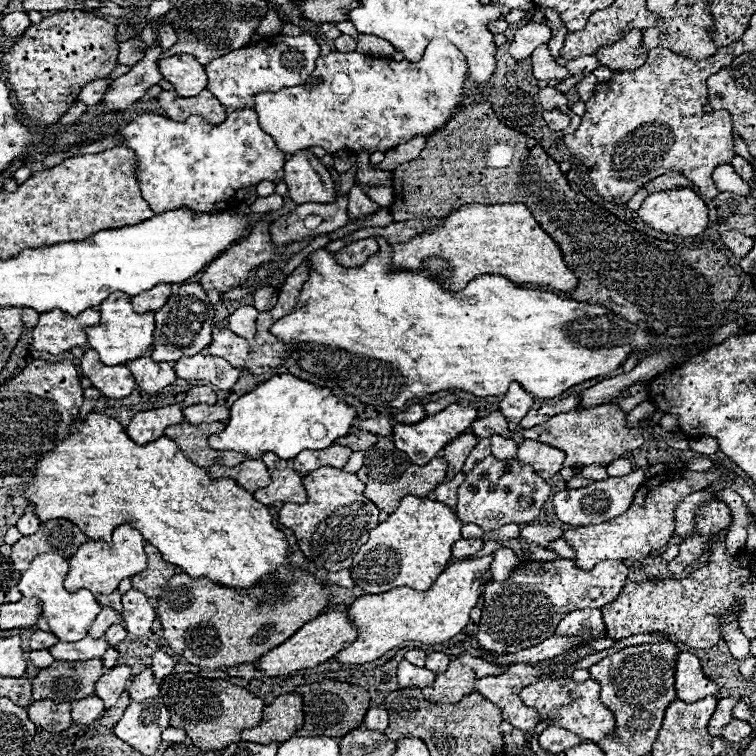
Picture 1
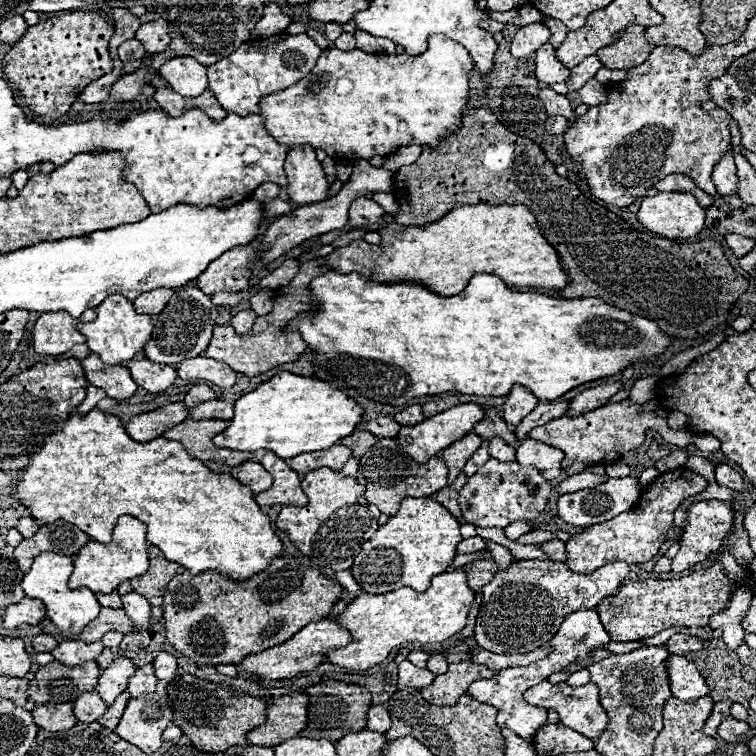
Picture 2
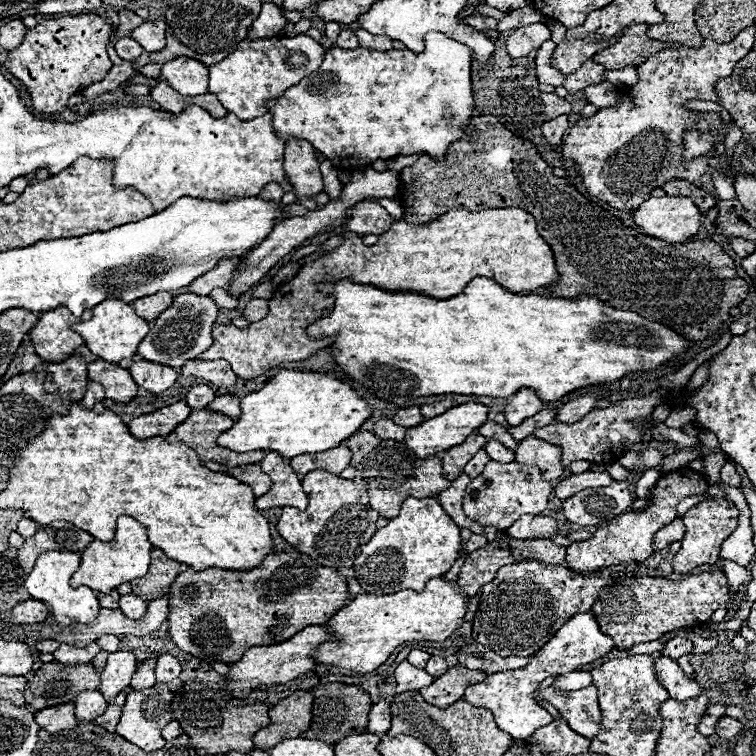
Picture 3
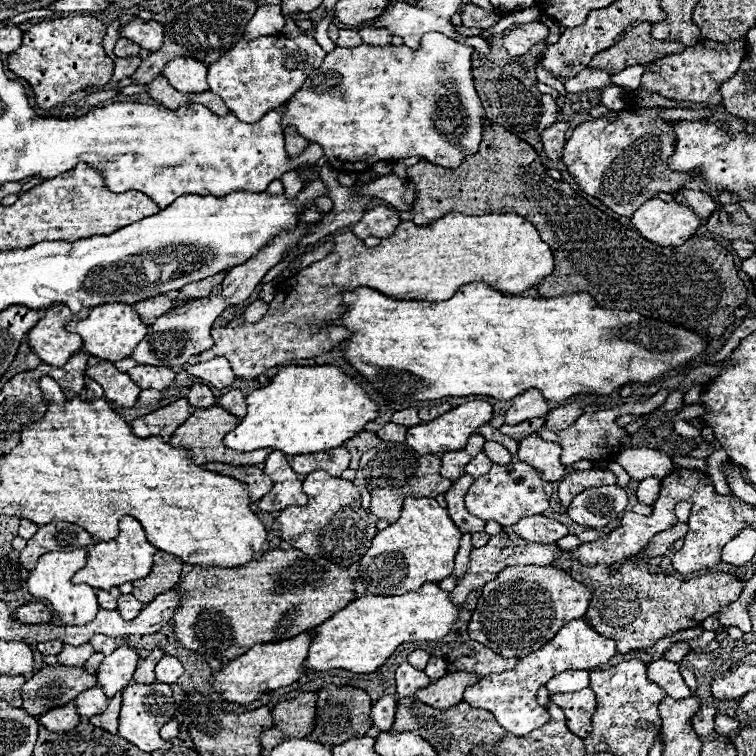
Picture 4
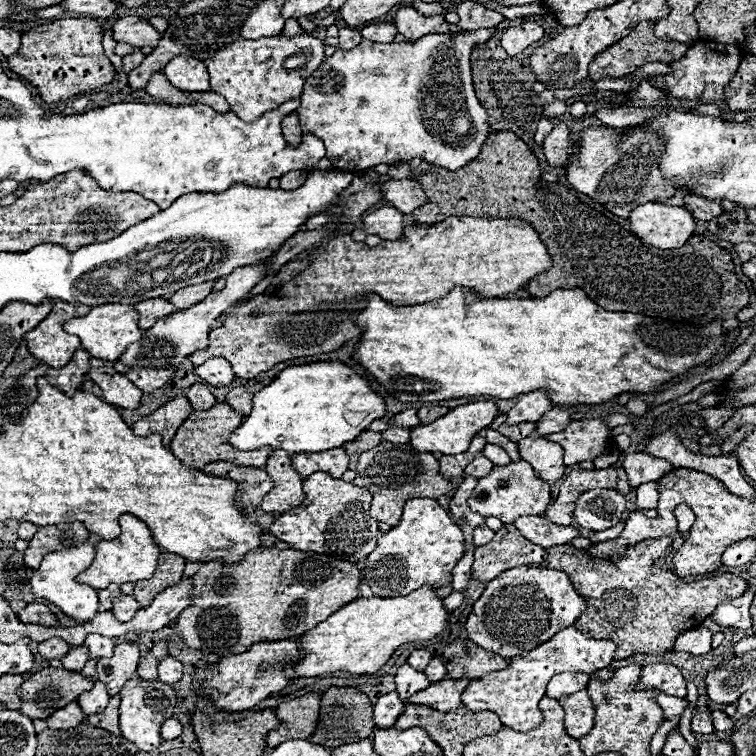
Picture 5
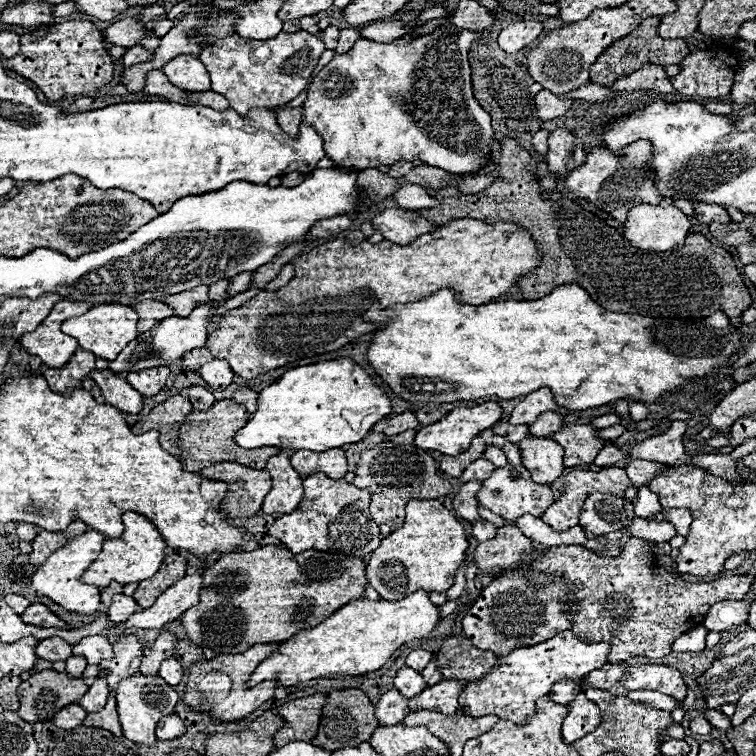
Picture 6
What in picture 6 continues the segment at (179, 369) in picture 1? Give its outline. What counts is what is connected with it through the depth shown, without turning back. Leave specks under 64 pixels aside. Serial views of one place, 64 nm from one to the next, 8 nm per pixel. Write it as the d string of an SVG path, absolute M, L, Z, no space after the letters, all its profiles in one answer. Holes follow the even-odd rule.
M212 360L208 364L204 364L198 374L208 382L208 386L212 386L214 390L226 390L232 380L234 380L234 372L230 370L230 364L226 360Z

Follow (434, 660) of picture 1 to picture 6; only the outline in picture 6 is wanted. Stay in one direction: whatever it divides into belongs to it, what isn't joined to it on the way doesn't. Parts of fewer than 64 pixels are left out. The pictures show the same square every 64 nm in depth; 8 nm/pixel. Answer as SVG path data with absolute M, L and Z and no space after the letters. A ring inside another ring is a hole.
M434 660L420 674L422 674L422 678L426 680L428 686L434 686L434 684L438 684L442 680L442 674L440 674L440 670L438 670L438 666L436 666Z

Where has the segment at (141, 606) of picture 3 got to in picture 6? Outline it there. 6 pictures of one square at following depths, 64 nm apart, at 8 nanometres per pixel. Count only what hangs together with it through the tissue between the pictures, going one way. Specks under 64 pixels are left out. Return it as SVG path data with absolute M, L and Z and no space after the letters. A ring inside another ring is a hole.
M116 594L112 598L110 608L108 608L108 618L112 622L126 622L134 612L136 612L134 598L132 596L124 596L124 594Z

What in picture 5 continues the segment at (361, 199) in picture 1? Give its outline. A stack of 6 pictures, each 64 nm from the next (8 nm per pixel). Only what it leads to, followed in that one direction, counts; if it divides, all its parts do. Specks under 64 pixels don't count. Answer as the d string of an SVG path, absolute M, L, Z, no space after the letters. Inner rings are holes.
M384 206L366 216L362 226L356 228L350 236L358 242L364 242L368 234L378 234L382 240L398 240L404 234L404 228L406 228L404 214L398 212L396 208Z

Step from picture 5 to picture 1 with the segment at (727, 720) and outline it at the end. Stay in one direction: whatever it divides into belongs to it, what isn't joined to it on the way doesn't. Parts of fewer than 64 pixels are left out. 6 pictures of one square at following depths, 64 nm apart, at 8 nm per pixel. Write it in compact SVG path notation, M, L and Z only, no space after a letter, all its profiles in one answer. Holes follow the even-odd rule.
M734 720L734 722L726 724L726 730L722 730L722 738L728 742L740 742L742 738L750 736L750 732L752 732L752 726L748 722Z

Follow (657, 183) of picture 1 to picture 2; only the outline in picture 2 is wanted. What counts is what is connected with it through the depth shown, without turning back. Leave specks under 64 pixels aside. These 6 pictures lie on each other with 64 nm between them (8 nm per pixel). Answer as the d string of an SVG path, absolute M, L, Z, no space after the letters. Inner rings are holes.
M670 174L662 180L658 180L658 184L654 184L654 188L658 188L660 192L690 192L698 200L698 204L702 204L702 208L708 208L714 202L712 196L702 192L688 176L682 176L682 174Z

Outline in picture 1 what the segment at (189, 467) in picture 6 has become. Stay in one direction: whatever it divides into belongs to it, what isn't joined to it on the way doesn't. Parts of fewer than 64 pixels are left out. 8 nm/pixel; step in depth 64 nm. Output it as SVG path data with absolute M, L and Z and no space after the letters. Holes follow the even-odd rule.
M182 422L178 426L170 426L164 430L164 436L172 438L182 452L198 466L210 468L214 464L218 466L236 466L242 460L246 460L246 454L240 452L218 452L206 444L206 436L212 436L214 432L222 432L222 422L208 422L208 424L190 424Z

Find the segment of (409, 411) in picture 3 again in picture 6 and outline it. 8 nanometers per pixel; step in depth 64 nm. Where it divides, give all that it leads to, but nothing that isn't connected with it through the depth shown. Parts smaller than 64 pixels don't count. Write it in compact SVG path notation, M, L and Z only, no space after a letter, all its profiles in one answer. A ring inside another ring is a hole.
M404 412L404 414L398 414L394 418L390 418L384 426L384 434L386 436L396 436L398 432L406 432L410 428L418 428L420 422L416 420L416 416L412 412Z

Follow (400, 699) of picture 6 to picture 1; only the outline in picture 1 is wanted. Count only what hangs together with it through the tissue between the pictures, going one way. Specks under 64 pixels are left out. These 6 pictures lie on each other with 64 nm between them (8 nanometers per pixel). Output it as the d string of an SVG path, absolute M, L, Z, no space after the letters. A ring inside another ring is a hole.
M368 708L362 726L368 728L368 730L384 732L384 730L388 728L388 716L386 716L386 710L384 710L384 708Z

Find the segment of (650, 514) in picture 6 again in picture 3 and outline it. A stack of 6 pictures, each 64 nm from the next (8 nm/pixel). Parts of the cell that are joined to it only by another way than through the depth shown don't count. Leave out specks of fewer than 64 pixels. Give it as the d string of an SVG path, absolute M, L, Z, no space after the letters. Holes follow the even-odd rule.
M648 470L648 472L644 472L644 474L640 476L638 484L636 484L636 496L638 496L638 498L642 498L642 500L648 500L648 498L650 498L650 494L654 492L656 480L658 480L660 476L662 476L662 474L660 474L660 472L656 472L656 470Z

